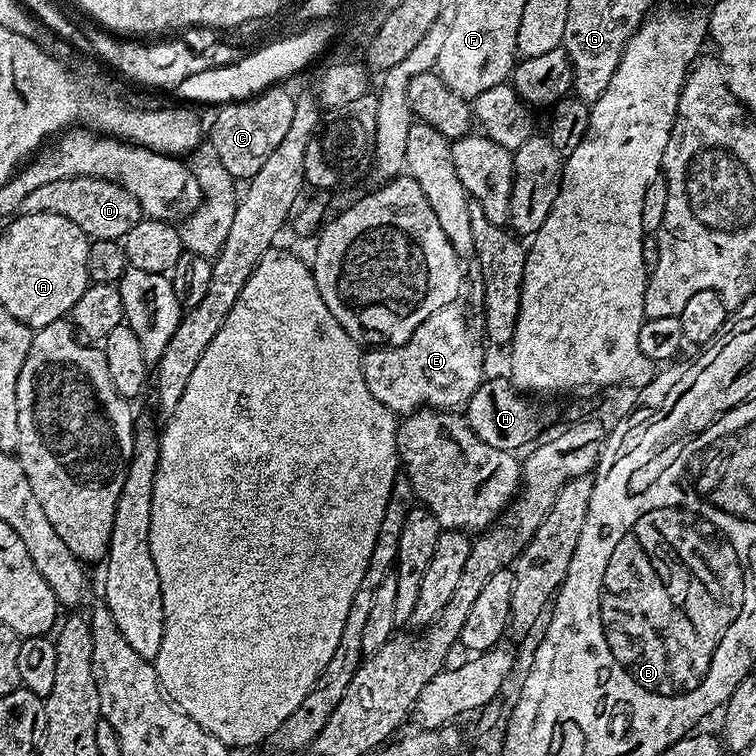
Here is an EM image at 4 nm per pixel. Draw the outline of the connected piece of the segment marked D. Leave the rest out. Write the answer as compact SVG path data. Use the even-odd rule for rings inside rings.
M71 176L58 178L58 182L45 182L22 198L19 211L23 214L62 214L62 218L70 218L78 230L85 232L89 241L120 240L130 226L142 218L138 198L134 198L130 190L118 186L113 180L103 180L101 176Z

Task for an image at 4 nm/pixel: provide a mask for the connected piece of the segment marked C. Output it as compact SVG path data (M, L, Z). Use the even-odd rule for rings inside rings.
M273 86L249 99L237 100L223 105L212 124L210 142L214 150L218 150L218 158L222 158L222 166L230 170L237 181L247 182L258 169L274 154L278 142L288 131L290 121L294 119L296 96L283 92L283 87Z

